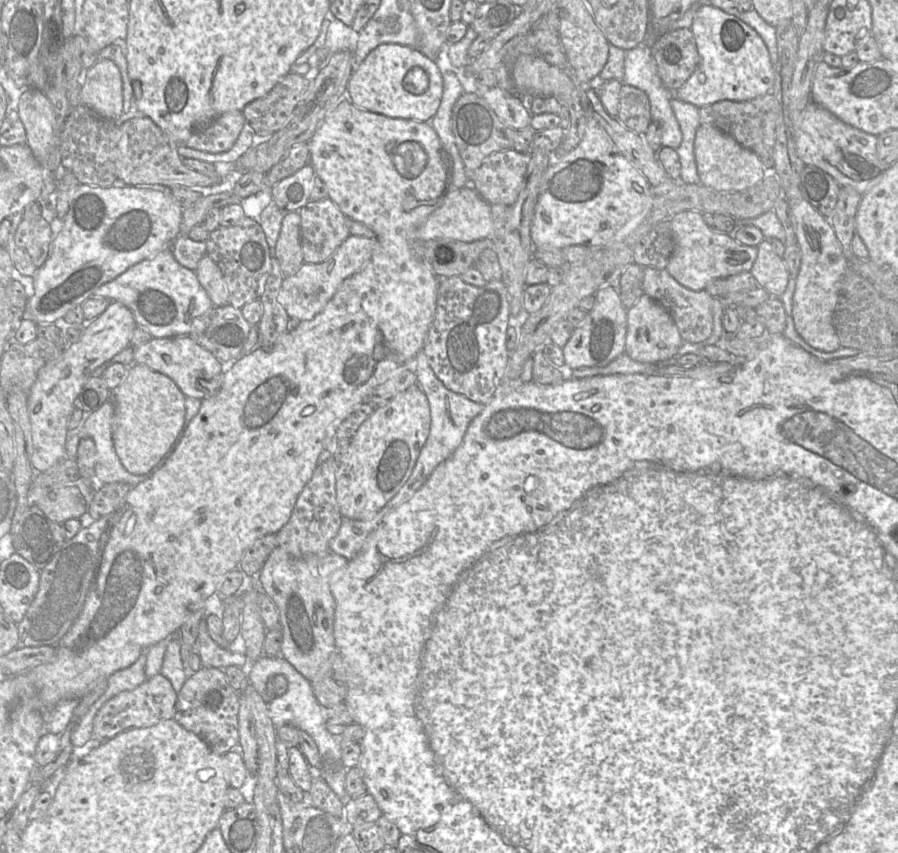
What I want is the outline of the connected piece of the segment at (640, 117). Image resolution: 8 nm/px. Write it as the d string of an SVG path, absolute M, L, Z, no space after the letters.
M623 85L616 118L626 128L643 135L652 123L647 95L636 87Z

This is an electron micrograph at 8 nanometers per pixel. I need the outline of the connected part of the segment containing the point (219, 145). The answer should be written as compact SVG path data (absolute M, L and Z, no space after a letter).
M241 111L224 112L211 122L196 128L184 146L209 153L228 151L236 142L245 123Z

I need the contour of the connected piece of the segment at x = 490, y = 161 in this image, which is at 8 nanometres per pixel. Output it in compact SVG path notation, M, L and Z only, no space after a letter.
M514 149L489 155L473 174L471 186L490 204L512 205L523 186L531 153Z

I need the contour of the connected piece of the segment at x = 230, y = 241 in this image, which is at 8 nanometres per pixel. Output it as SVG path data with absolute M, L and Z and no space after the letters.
M246 217L240 223L219 227L209 232L206 243L208 255L220 269L228 290L228 302L235 308L259 299L270 271L271 255L265 234L259 223Z

